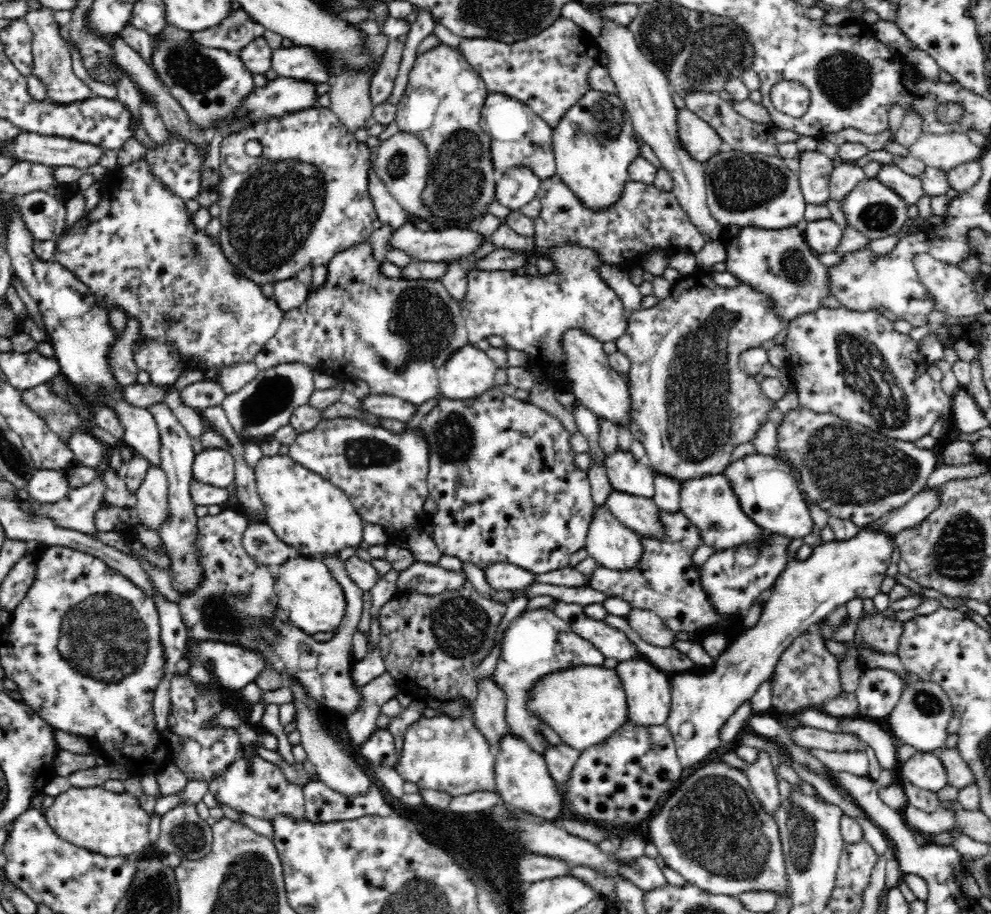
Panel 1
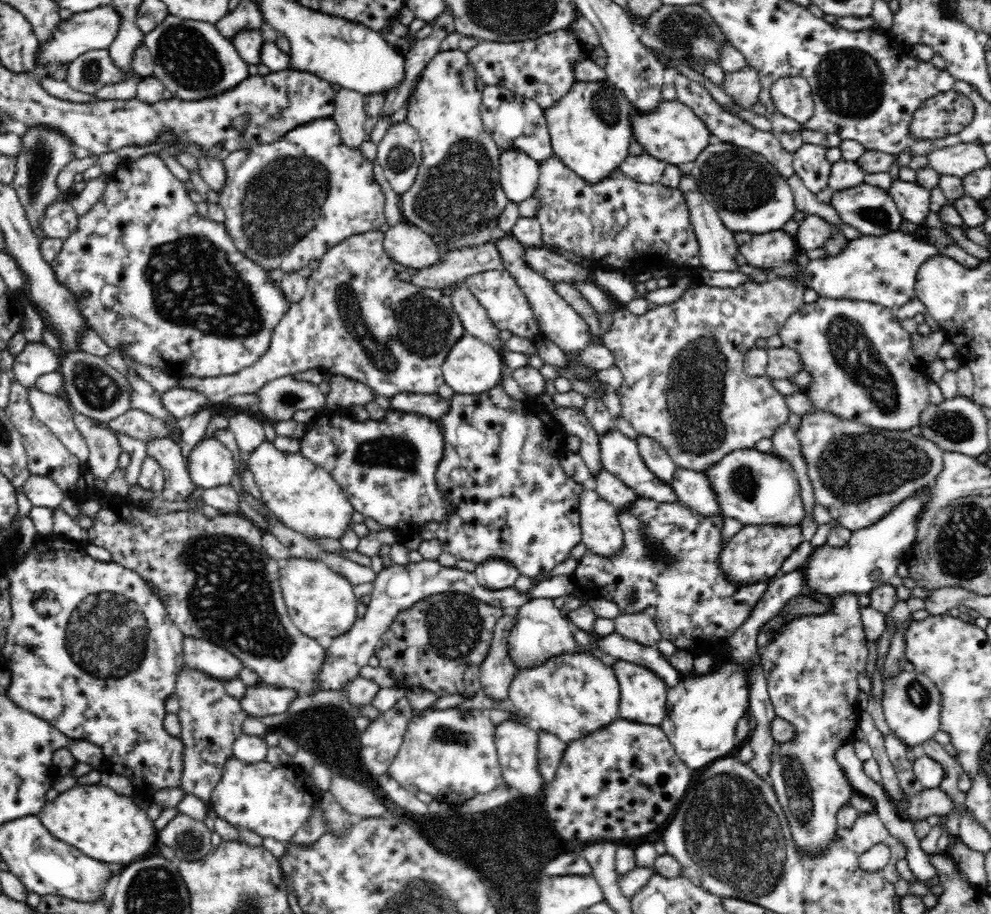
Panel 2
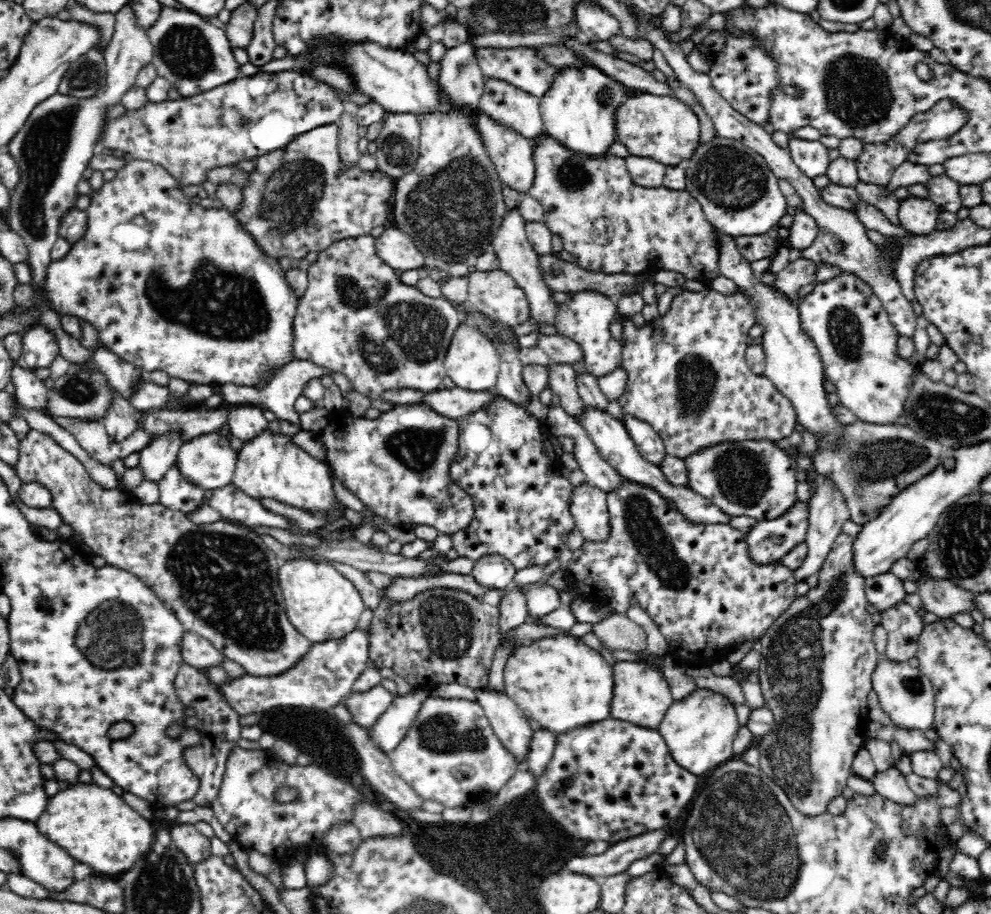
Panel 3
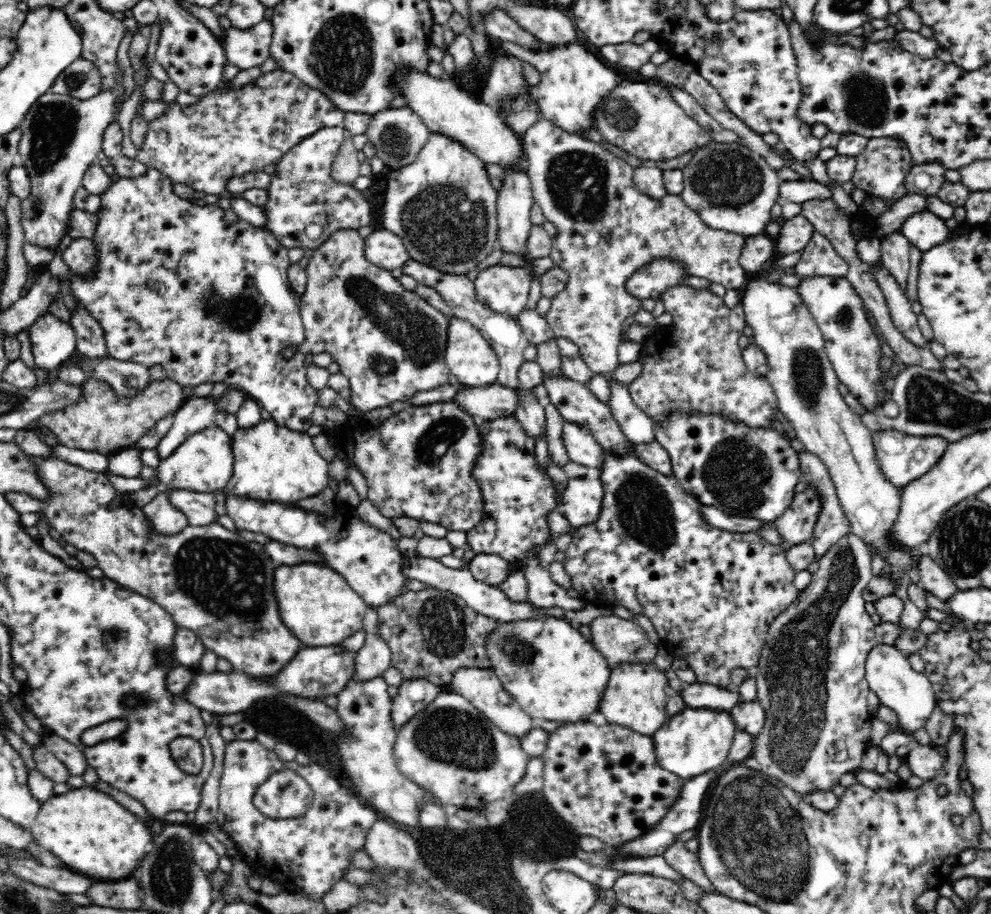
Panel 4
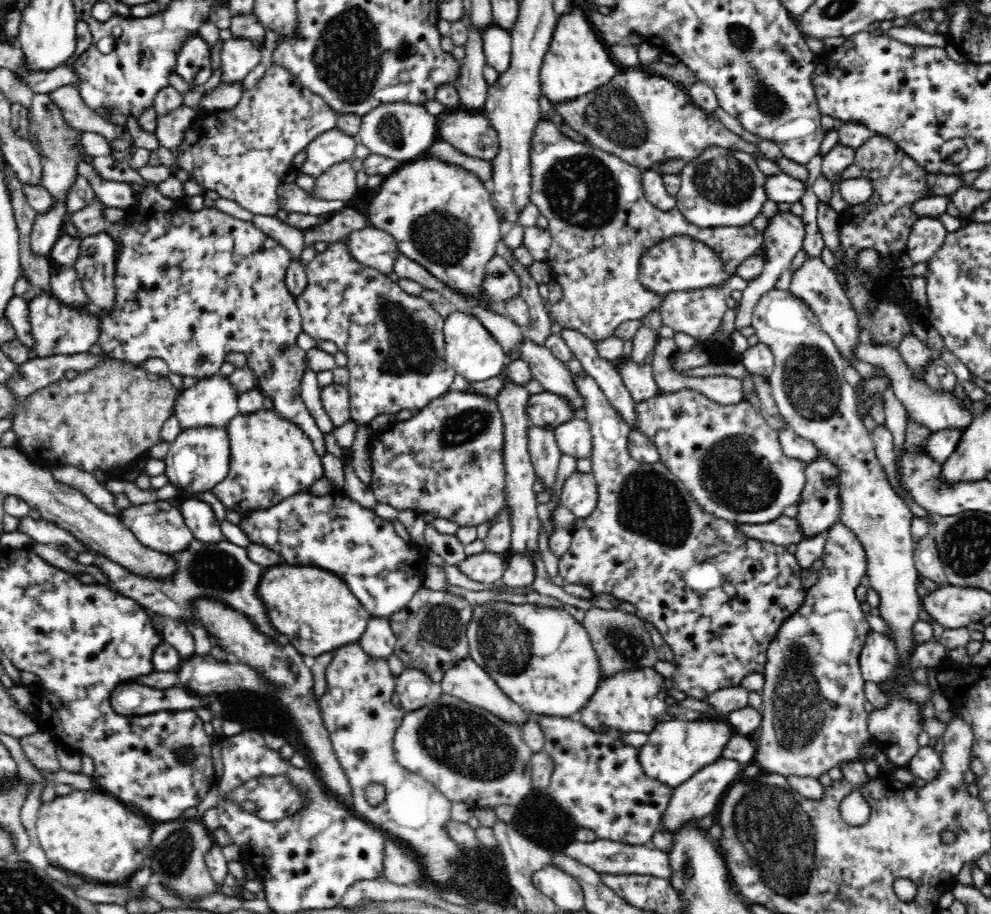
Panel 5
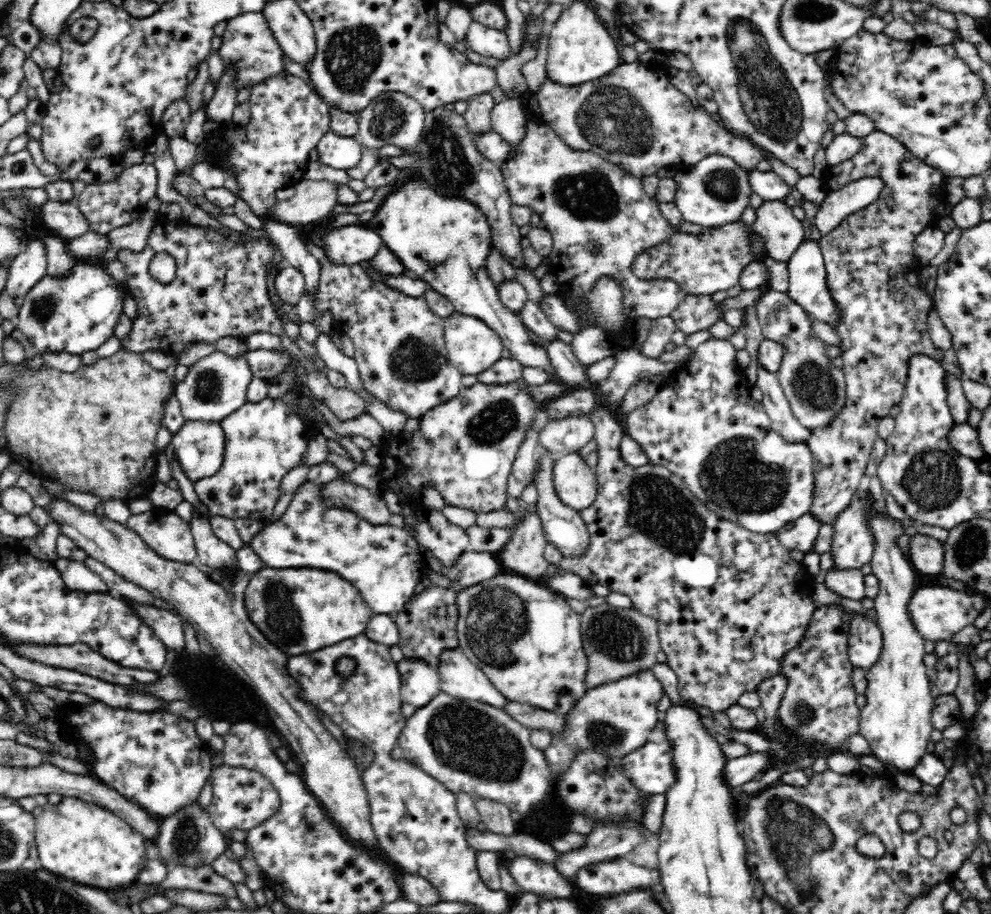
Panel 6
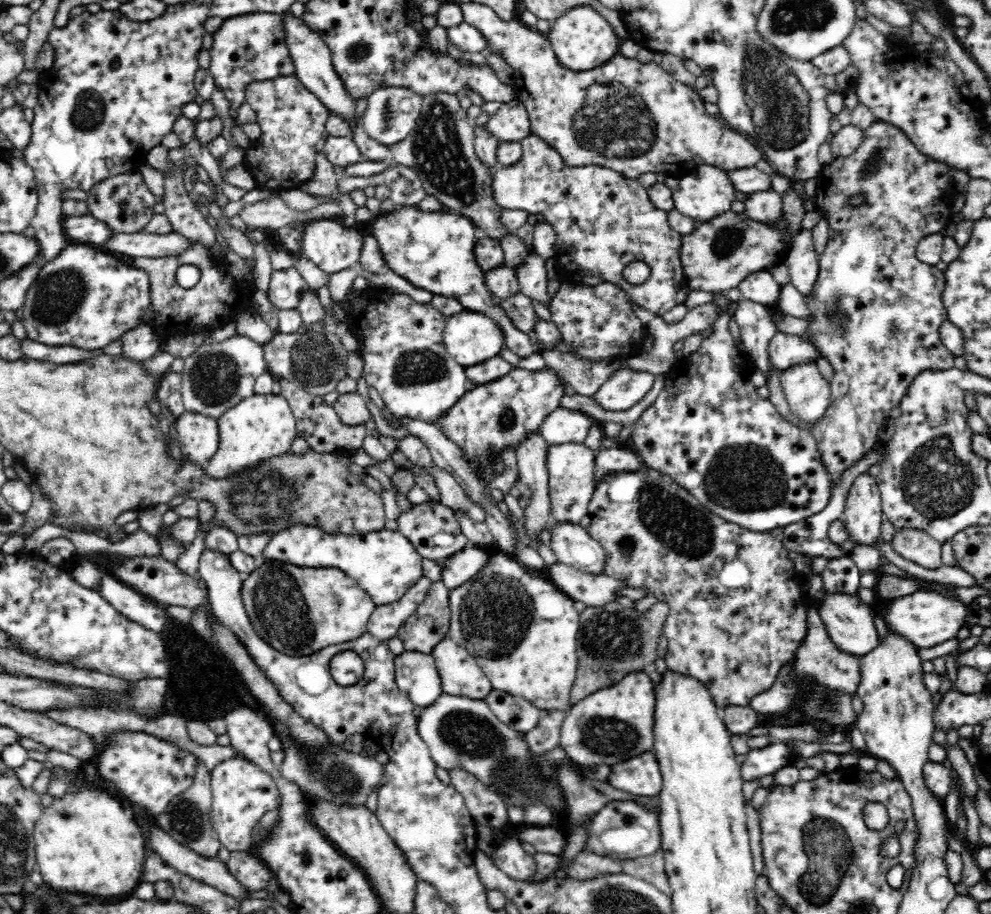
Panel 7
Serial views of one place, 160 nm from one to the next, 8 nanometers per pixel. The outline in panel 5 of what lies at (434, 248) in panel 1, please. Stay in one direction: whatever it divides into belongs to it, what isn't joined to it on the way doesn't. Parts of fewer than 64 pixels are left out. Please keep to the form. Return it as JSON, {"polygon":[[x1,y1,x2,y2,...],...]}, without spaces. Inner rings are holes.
{"polygon":[[372,226,346,234,346,249,360,264,387,275,400,253,392,235]]}

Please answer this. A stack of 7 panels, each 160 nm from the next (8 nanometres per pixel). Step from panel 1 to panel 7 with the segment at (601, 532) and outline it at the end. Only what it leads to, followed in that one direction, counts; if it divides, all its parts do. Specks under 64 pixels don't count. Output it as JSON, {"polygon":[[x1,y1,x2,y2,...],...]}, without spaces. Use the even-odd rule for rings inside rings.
{"polygon":[[570,442,550,445,546,456,549,475,548,499,550,499,551,524,570,523,579,525,585,518,588,505,594,494,596,452,583,443]]}

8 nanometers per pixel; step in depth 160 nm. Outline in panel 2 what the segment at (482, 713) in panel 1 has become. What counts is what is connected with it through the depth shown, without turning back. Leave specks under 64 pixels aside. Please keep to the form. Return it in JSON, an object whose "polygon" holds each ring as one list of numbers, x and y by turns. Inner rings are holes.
{"polygon":[[506,611,497,620,489,653,481,664,480,681,484,694,490,698,508,697,508,689,518,670,509,655,509,636,516,619,515,611]]}

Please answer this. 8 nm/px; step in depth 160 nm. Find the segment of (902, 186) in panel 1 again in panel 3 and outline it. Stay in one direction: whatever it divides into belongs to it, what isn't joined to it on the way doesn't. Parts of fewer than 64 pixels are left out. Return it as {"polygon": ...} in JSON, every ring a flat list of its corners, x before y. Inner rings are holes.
{"polygon":[[913,195,908,202,900,204,899,224,911,235,924,236,937,229,936,220,941,209,929,199,922,200]]}

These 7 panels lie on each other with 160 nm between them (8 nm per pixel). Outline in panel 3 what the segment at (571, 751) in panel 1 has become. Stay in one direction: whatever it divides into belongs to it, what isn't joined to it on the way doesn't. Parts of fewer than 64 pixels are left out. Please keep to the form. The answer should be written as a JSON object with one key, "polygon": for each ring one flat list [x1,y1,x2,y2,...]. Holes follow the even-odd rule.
{"polygon":[[542,728,534,731,524,766,529,767,536,777,543,774,545,766,550,762,556,744,556,736,557,733]]}

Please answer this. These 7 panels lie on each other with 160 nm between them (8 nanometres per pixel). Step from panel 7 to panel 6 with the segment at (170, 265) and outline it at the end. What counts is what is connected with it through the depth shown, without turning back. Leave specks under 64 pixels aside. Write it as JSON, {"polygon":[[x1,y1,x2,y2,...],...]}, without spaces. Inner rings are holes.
{"polygon":[[160,216,158,224,152,227,144,250,140,252,120,249,116,258,124,265,126,281,131,296,139,308,138,318,133,320,129,337,122,342,121,348,141,354,146,350,162,350,174,359,190,342,209,342,214,344,222,336,239,336,244,340,250,332,283,332,278,313,274,311,266,286,266,264,274,264,280,271,284,264,282,255,272,249,266,241,252,238,249,245,234,244,232,240,203,228,202,226,174,225,172,221],[158,253,170,254,176,261,176,276,172,282,156,282,148,273,148,264]]}

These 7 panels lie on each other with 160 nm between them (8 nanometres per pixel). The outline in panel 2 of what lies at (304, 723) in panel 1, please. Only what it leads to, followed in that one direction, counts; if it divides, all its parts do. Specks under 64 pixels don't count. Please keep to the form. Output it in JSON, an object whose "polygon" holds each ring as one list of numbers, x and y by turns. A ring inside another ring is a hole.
{"polygon":[[338,774,333,775,329,791,340,803,340,806,356,820,386,817,389,814,386,807,366,786,352,778]]}

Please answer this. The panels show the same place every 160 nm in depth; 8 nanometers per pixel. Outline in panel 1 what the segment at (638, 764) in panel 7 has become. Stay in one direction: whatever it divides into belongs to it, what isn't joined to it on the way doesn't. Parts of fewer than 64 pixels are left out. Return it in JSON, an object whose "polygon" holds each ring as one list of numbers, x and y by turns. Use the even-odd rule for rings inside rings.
{"polygon":[[866,526,860,528,851,540,818,542,813,546,810,558,806,560,794,560,794,556,790,556,790,564,786,565,774,586,767,593,768,600,765,609,761,610,758,623,740,636,733,637,729,647,716,657,712,668,671,677,671,711,665,725,676,743,675,749,684,770,690,772,720,753,725,746,720,731,726,720,746,701,750,701,751,696,754,696,762,684,770,680,780,655,802,632,806,632,822,618,829,616,839,604,846,604,852,598,872,599,873,596,882,592,880,586,887,577,886,571,892,562,896,547,896,535,882,532,873,526]]}

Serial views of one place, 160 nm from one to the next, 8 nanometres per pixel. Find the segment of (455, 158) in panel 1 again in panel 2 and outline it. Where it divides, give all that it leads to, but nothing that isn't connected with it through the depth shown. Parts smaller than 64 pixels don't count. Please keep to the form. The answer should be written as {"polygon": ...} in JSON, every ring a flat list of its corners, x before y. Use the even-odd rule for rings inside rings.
{"polygon":[[461,49,440,51,422,72,414,96,411,97,407,121,418,131,422,145,422,164,412,186,399,195,402,221,412,223,447,251,477,247,503,237,498,217,507,206,508,197,499,179,501,149,485,131,481,117,482,91,486,86,470,64,468,53]]}

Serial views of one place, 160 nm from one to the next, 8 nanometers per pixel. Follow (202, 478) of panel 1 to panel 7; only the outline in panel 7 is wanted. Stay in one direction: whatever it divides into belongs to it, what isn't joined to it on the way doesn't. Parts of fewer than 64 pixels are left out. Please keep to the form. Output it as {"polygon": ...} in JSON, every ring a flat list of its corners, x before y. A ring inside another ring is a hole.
{"polygon":[[184,412,176,421,182,456,198,465,207,465,218,450,217,420,194,412]]}

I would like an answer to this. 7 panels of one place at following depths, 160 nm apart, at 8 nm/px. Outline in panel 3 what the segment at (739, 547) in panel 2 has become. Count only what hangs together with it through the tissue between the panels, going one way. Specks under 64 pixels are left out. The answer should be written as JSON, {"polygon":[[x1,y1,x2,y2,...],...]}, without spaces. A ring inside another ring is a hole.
{"polygon":[[798,502,774,520,758,521,747,532,748,549,754,562,770,564,805,543,808,530,809,503]]}

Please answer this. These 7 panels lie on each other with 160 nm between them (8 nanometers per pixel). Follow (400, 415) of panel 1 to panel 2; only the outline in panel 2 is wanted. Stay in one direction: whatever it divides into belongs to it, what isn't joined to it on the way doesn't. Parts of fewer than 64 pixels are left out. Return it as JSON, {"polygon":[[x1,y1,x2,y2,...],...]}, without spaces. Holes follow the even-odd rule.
{"polygon":[[400,393,390,400,390,410,416,413,430,417,431,420,439,421,450,414,452,408,451,397,441,397,440,393,416,394]]}

